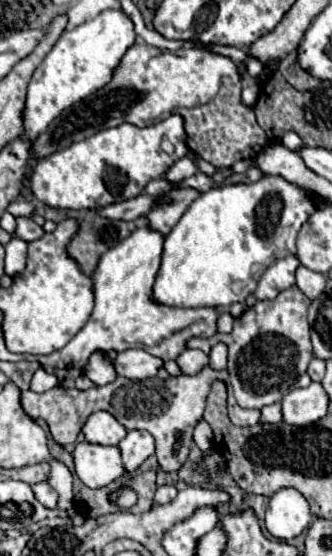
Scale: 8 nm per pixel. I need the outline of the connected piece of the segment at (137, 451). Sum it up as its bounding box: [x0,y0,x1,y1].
[118,430,154,472]

